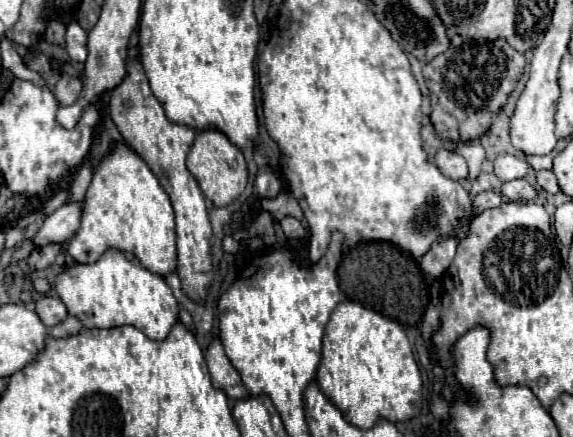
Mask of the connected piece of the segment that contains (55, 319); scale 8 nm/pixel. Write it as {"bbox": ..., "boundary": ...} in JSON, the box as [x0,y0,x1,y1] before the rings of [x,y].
{"bbox":[35,296,67,328],"boundary":[[[41,296],[35,302],[35,312],[47,328],[53,328],[55,324],[65,320],[65,316],[67,316],[67,308],[57,296]]]}

